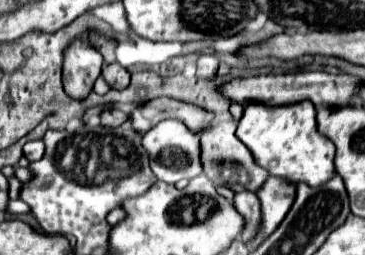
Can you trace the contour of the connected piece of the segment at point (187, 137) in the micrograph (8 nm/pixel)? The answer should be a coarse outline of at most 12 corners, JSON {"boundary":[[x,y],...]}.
{"boundary":[[174,119],[142,137],[164,183],[202,173],[200,137]]}

